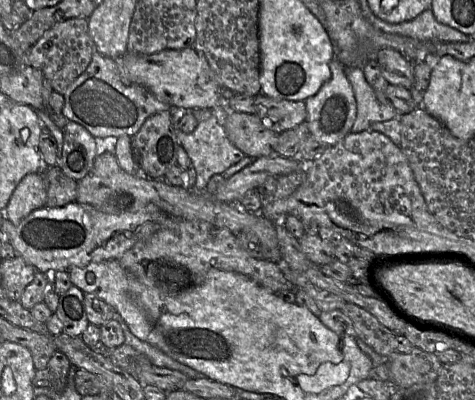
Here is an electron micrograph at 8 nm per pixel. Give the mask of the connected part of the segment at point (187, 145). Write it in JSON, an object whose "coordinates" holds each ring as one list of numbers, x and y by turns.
{"coordinates":[[224,104,211,109,211,117,199,122,192,133,184,133,175,128,175,136,179,144,184,148,196,170,194,190,204,192,210,178,216,174,222,174,230,166,238,163,245,154,240,151,229,139,226,132,226,119,230,111]]}

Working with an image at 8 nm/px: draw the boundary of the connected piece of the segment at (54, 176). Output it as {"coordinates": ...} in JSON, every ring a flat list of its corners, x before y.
{"coordinates":[[57,166,46,168,43,175,47,187,45,207,62,207,76,201,78,191,77,181,66,176]]}

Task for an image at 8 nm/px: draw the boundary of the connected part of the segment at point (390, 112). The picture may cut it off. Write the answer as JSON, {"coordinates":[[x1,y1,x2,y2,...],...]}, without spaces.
{"coordinates":[[346,64,343,66,356,98,356,119,351,128,352,133,370,130,372,123,391,120,398,116,390,101,380,102,377,99,361,67]]}

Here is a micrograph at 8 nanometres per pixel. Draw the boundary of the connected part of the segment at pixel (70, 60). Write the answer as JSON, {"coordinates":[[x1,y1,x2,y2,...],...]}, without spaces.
{"coordinates":[[70,18,56,23,46,31,25,53,26,64,40,70,50,82,52,89,64,94,67,88,89,66,95,45,89,32,88,20]]}

